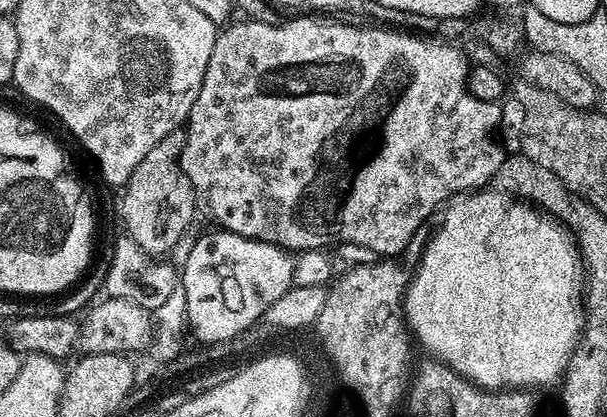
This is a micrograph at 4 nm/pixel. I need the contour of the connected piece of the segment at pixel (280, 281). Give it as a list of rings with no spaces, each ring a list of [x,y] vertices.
[[[214,231],[215,233],[207,233],[204,237],[196,236],[194,245],[188,253],[188,257],[181,263],[181,286],[185,293],[185,303],[187,304],[186,324],[189,326],[190,332],[195,332],[196,342],[208,343],[215,341],[225,341],[233,339],[239,332],[254,326],[256,322],[264,316],[267,308],[272,307],[293,285],[295,279],[295,260],[288,250],[283,249],[280,245],[270,245],[269,243],[261,243],[253,239],[245,239],[236,233],[228,233],[226,231]]]

